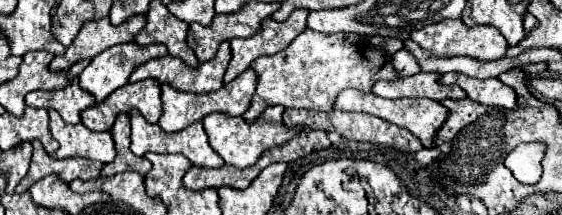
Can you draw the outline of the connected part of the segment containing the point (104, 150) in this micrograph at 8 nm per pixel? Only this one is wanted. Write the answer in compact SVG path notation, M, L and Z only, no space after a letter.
M53 109L49 111L49 131L53 133L53 139L59 141L53 159L83 157L101 163L111 163L115 159L115 145L109 131L93 133L83 123L67 125Z

